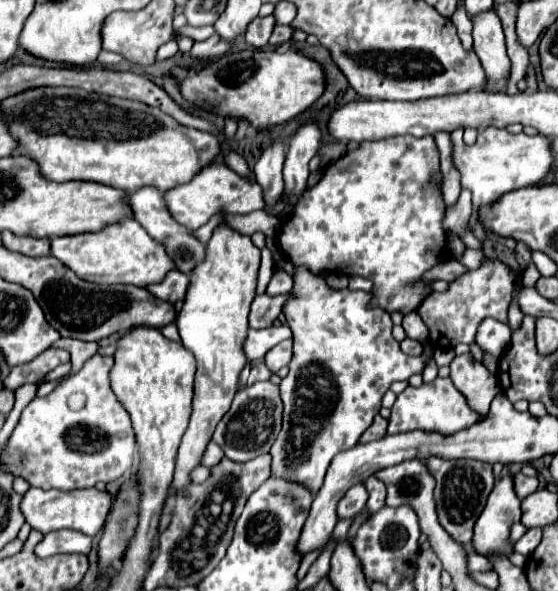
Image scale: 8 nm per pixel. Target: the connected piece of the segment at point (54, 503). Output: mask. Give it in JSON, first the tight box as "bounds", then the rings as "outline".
{"bounds":[20,488,112,536],"outline":[[[30,488],[22,498],[20,510],[22,510],[26,522],[42,534],[48,534],[52,530],[70,528],[70,530],[84,532],[88,536],[96,536],[100,532],[100,528],[104,526],[104,520],[110,512],[110,504],[112,504],[112,498],[108,496],[108,492],[98,492],[96,488],[70,490],[70,492]]]}

